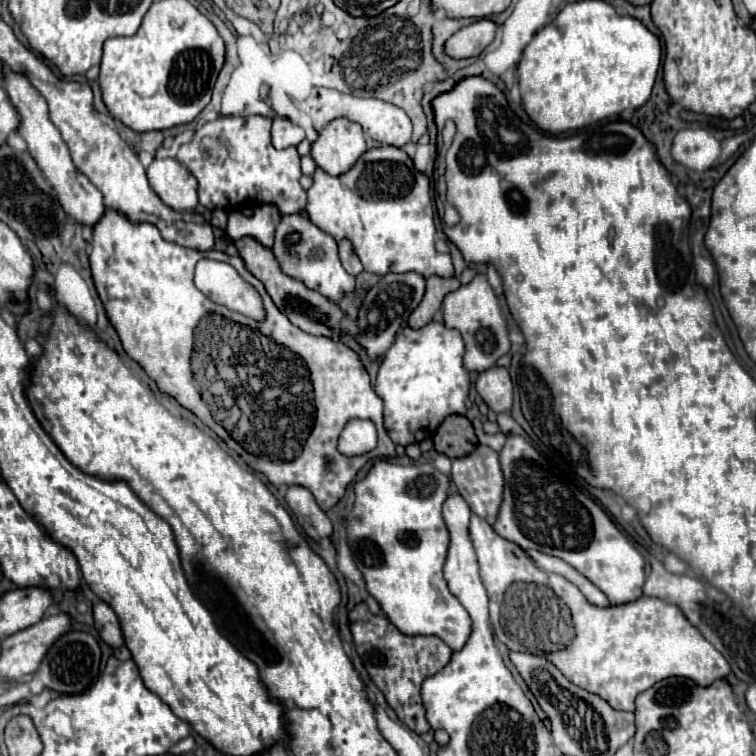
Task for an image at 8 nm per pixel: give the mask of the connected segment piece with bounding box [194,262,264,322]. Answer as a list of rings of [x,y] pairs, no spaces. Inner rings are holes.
[[[200,262],[195,269],[194,283],[212,302],[240,312],[256,322],[264,320],[260,294],[244,282],[228,262]]]

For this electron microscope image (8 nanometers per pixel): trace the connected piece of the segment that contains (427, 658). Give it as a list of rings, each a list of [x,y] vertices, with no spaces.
[[[360,602],[350,610],[348,624],[352,632],[352,640],[358,656],[372,682],[386,696],[388,706],[396,712],[396,716],[416,734],[424,734],[430,730],[426,720],[426,708],[420,696],[420,686],[426,678],[440,672],[452,658],[452,650],[436,636],[406,636],[402,634],[388,618],[376,616],[368,610],[366,602]]]

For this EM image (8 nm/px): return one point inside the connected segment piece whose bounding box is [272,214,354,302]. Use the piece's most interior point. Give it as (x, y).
(313, 259)

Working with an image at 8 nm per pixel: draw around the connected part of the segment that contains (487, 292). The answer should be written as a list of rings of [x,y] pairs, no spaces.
[[[476,274],[472,278],[472,282],[446,294],[446,298],[442,302],[442,314],[444,314],[444,324],[460,330],[460,334],[464,336],[464,344],[466,344],[464,366],[470,372],[484,372],[484,370],[492,368],[496,364],[496,360],[510,350],[508,328],[500,314],[498,298],[496,298],[494,290],[490,288],[484,274]]]

